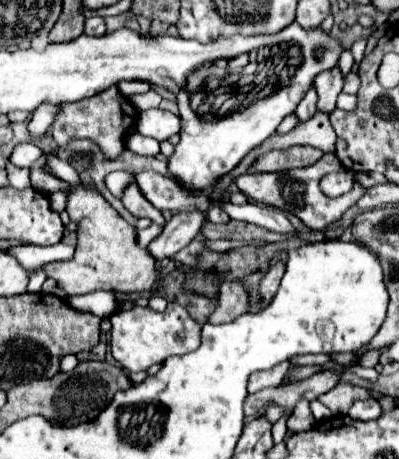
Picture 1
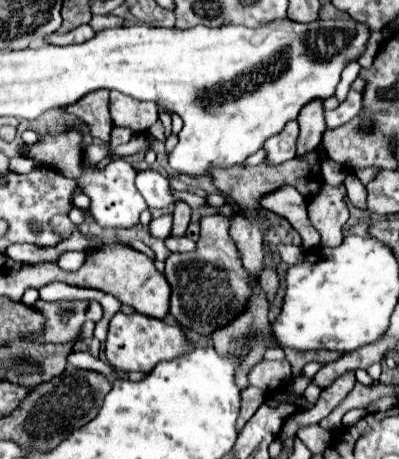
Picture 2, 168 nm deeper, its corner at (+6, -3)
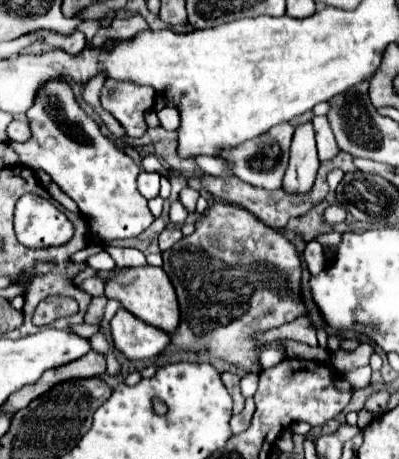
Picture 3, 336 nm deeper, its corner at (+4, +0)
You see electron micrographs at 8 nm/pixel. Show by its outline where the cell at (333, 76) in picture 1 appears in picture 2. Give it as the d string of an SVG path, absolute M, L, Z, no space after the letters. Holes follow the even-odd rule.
M308 103L308 107L304 107L304 111L300 111L298 115L298 125L300 133L296 141L296 157L302 157L310 151L316 151L322 141L324 133L322 103Z

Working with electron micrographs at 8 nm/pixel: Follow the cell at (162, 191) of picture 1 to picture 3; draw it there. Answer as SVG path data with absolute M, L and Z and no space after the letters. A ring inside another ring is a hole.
M140 172L138 190L146 200L156 198L160 192L160 176L156 172Z

